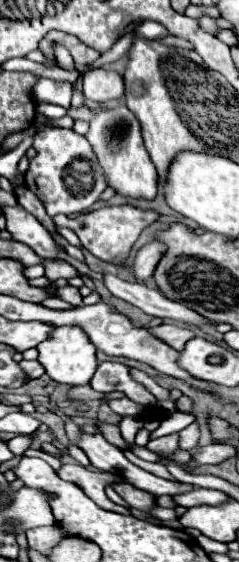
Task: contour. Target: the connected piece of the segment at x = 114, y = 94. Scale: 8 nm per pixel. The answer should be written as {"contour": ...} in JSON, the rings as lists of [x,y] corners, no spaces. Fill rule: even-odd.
{"contour":[[[91,69],[83,75],[85,99],[103,103],[109,99],[119,99],[123,95],[123,77],[107,69]]]}

